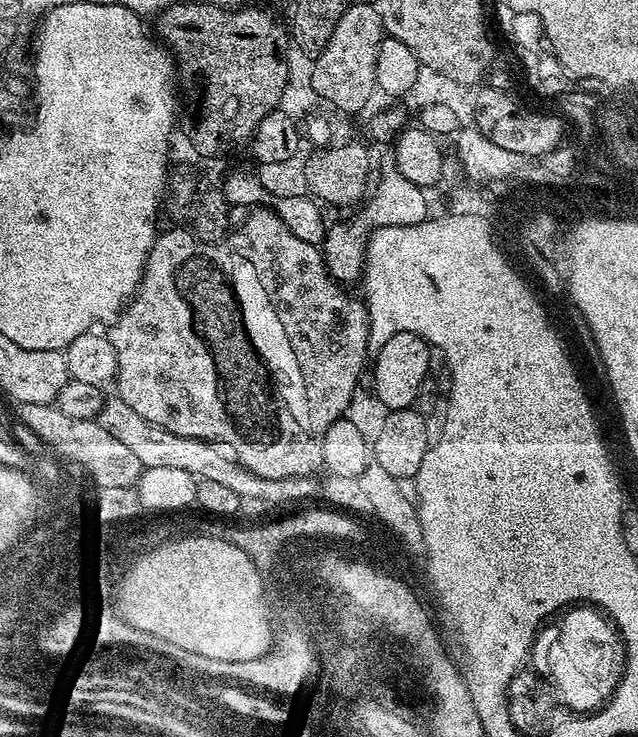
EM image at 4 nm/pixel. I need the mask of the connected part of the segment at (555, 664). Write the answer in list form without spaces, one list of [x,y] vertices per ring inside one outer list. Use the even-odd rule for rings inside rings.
[[[574,606],[568,611],[558,624],[545,625],[536,634],[530,658],[535,668],[554,684],[557,698],[566,707],[578,714],[588,714],[602,708],[620,683],[622,641],[611,621],[597,609]]]

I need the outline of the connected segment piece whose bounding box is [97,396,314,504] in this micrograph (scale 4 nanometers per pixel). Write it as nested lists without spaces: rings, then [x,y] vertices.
[[[119,396],[105,399],[104,408],[97,421],[110,432],[119,442],[125,444],[128,450],[136,455],[141,467],[153,469],[155,467],[172,467],[174,470],[186,470],[191,476],[203,480],[213,480],[232,491],[245,501],[256,500],[264,504],[292,504],[295,500],[304,500],[313,495],[314,484],[307,476],[298,478],[258,478],[246,470],[215,443],[207,440],[186,438],[184,435],[174,434],[157,424],[149,422],[142,415],[135,413]]]

